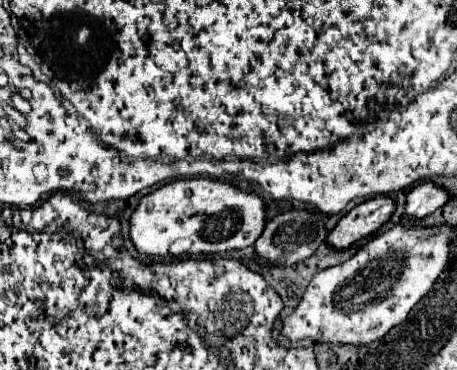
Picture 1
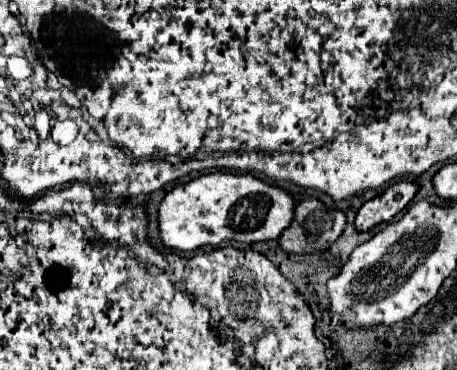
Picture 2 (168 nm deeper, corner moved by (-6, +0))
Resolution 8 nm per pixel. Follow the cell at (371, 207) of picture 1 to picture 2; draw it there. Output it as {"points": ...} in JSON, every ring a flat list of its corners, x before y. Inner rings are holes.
{"points":[[399,182,389,186,383,194,375,196,373,200,365,202,355,218,355,228,359,232,367,232,377,224,389,222,393,216,397,216,415,196,417,184,411,182]]}

